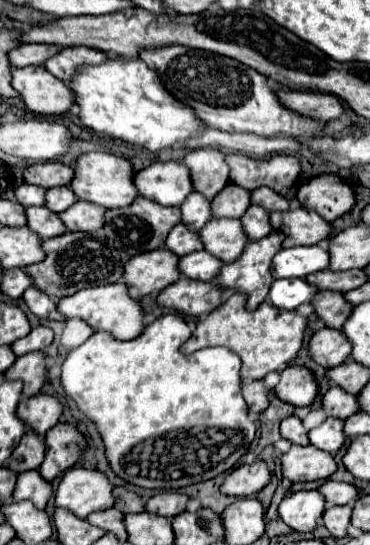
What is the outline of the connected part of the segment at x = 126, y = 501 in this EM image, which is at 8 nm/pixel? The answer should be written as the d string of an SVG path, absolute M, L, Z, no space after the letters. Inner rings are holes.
M115 487L115 489L113 489L113 497L115 497L115 505L113 505L113 507L115 507L117 511L121 511L123 515L143 511L143 501L141 501L141 497L139 497L137 493L125 489L125 487Z

